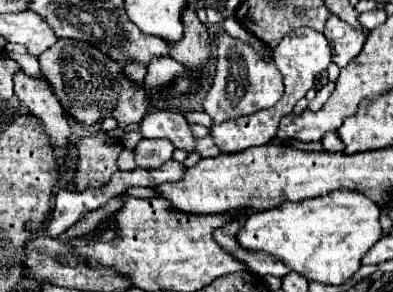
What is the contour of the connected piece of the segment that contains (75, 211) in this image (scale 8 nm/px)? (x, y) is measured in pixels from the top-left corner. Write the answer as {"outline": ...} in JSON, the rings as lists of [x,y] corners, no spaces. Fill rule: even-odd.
{"outline":[[[169,160],[167,164],[163,164],[163,166],[155,168],[155,170],[145,170],[145,168],[135,168],[135,170],[131,170],[131,172],[121,172],[121,170],[117,170],[117,172],[113,174],[111,182],[105,184],[105,186],[101,186],[101,188],[93,188],[93,190],[91,190],[91,188],[85,188],[83,192],[67,192],[67,190],[63,188],[63,190],[57,192],[55,208],[53,208],[53,214],[49,216],[47,226],[45,226],[45,234],[51,236],[51,238],[57,238],[61,232],[65,232],[69,226],[73,226],[83,214],[87,214],[87,212],[91,212],[91,210],[97,210],[97,208],[105,206],[111,198],[123,194],[123,192],[125,192],[127,188],[131,188],[131,186],[155,188],[155,186],[159,186],[159,184],[163,184],[163,182],[181,180],[183,174],[185,174],[183,164],[181,164],[181,162],[175,162],[175,160]]]}

